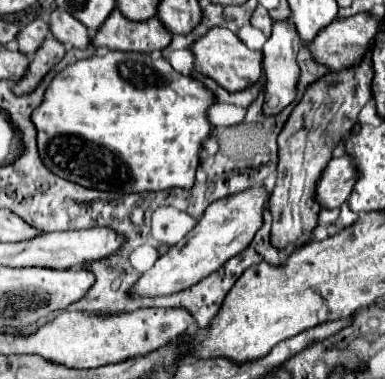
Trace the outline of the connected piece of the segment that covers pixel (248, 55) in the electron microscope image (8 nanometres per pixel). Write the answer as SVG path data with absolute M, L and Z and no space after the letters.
M224 26L210 28L204 36L200 36L196 42L190 44L190 52L194 54L194 72L200 72L214 82L218 82L224 90L236 92L250 84L254 84L260 78L262 72L262 52L246 48L238 36Z

